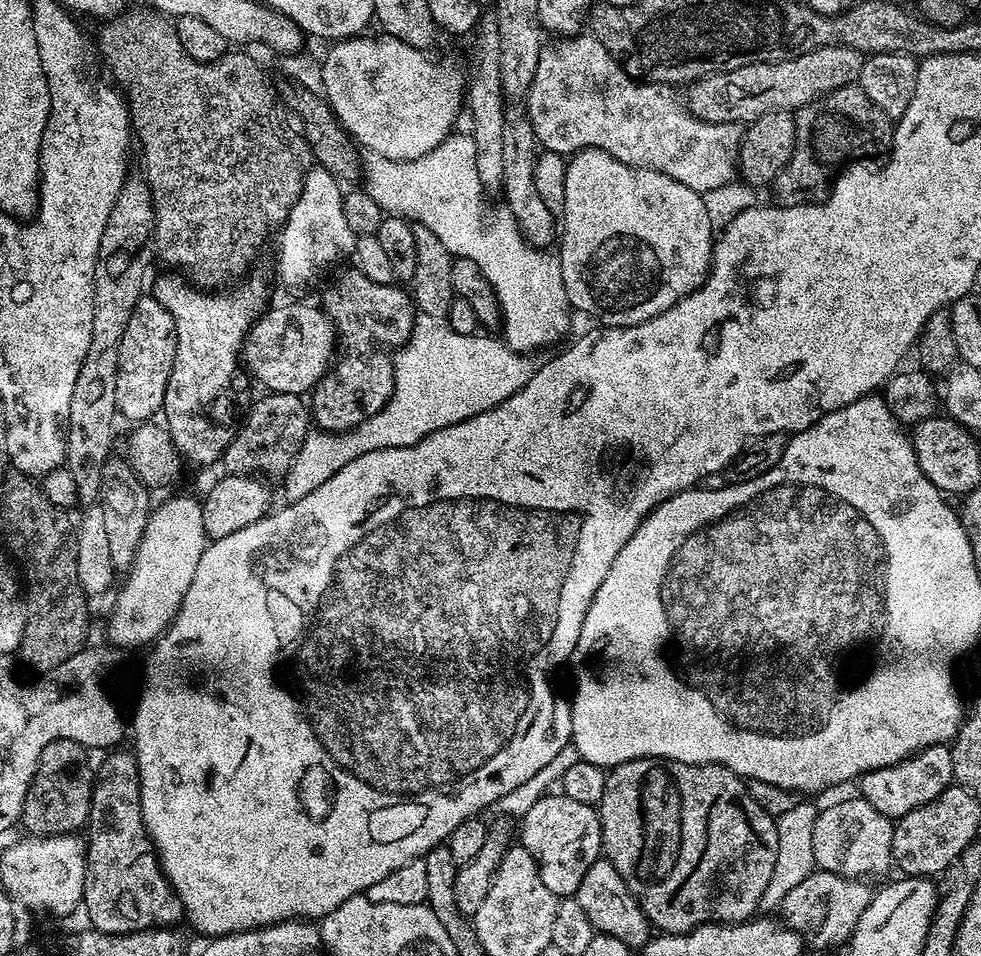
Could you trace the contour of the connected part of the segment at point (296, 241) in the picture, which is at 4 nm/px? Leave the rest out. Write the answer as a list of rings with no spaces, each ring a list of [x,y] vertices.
[[[309,167],[298,202],[290,210],[288,219],[279,229],[280,235],[280,280],[296,292],[304,288],[319,272],[327,270],[339,260],[347,261],[357,242],[344,214],[345,197],[340,196],[341,185],[322,167]]]

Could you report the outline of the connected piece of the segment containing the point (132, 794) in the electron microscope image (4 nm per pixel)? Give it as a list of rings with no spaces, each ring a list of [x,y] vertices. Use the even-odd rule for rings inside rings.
[[[113,751],[98,768],[92,781],[92,801],[88,811],[86,825],[86,855],[84,857],[84,899],[83,911],[88,911],[88,920],[93,929],[101,932],[108,928],[108,916],[116,916],[116,912],[124,912],[128,920],[120,920],[124,928],[132,928],[136,932],[136,924],[147,924],[149,929],[161,926],[172,926],[176,919],[185,915],[184,907],[177,899],[172,885],[160,871],[160,861],[153,849],[152,840],[144,829],[142,806],[140,805],[140,775],[135,755],[131,751]]]

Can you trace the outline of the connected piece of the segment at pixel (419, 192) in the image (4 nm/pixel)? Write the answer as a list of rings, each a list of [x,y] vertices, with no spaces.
[[[467,138],[464,140],[464,164],[456,164],[456,168],[452,168],[452,164],[448,164],[440,152],[436,152],[436,156],[428,155],[428,160],[422,158],[415,161],[411,166],[404,162],[392,162],[392,172],[396,172],[396,180],[392,180],[392,188],[396,188],[396,195],[392,196],[392,200],[396,201],[396,216],[402,218],[404,208],[408,208],[408,212],[416,212],[416,216],[424,216],[424,220],[428,220],[428,212],[436,212],[436,216],[440,216],[440,204],[448,208],[448,220],[428,220],[427,231],[442,241],[445,250],[451,252],[453,257],[475,262],[484,283],[496,297],[496,307],[504,324],[503,343],[514,352],[532,354],[537,351],[535,348],[558,343],[568,332],[570,305],[564,293],[560,261],[553,253],[551,256],[548,252],[539,252],[536,249],[539,247],[524,239],[507,207],[500,206],[497,212],[484,209],[484,200],[476,189],[480,184],[480,172],[476,169],[477,152],[477,141],[468,144]]]

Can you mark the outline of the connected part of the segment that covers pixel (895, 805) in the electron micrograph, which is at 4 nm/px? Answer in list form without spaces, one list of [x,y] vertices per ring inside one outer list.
[[[937,746],[925,748],[921,752],[908,757],[900,764],[888,768],[880,768],[878,771],[865,772],[859,777],[859,799],[865,800],[878,814],[893,822],[902,819],[912,810],[918,810],[920,806],[926,806],[926,802],[934,802],[953,783],[952,778],[952,754],[947,747]]]

